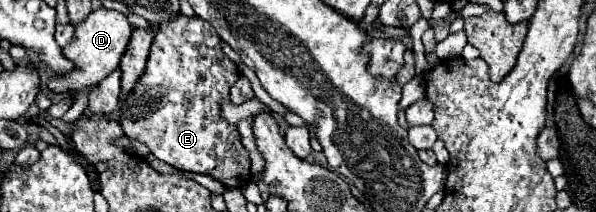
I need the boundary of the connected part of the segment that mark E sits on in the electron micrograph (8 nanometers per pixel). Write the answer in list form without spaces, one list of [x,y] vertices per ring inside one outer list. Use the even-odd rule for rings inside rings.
[[[178,16],[162,22],[154,36],[146,70],[130,96],[120,102],[120,126],[124,134],[150,148],[150,152],[176,170],[208,174],[226,188],[244,188],[250,182],[250,154],[240,142],[240,132],[220,114],[222,100],[228,100],[230,86],[238,80],[238,66],[222,52],[220,36],[198,16]]]

